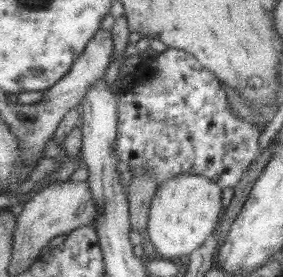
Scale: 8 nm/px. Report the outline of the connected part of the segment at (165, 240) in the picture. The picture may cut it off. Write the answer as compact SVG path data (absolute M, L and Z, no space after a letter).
M183 173L158 184L150 200L146 231L159 258L178 258L194 251L215 228L221 210L221 188L204 176Z

